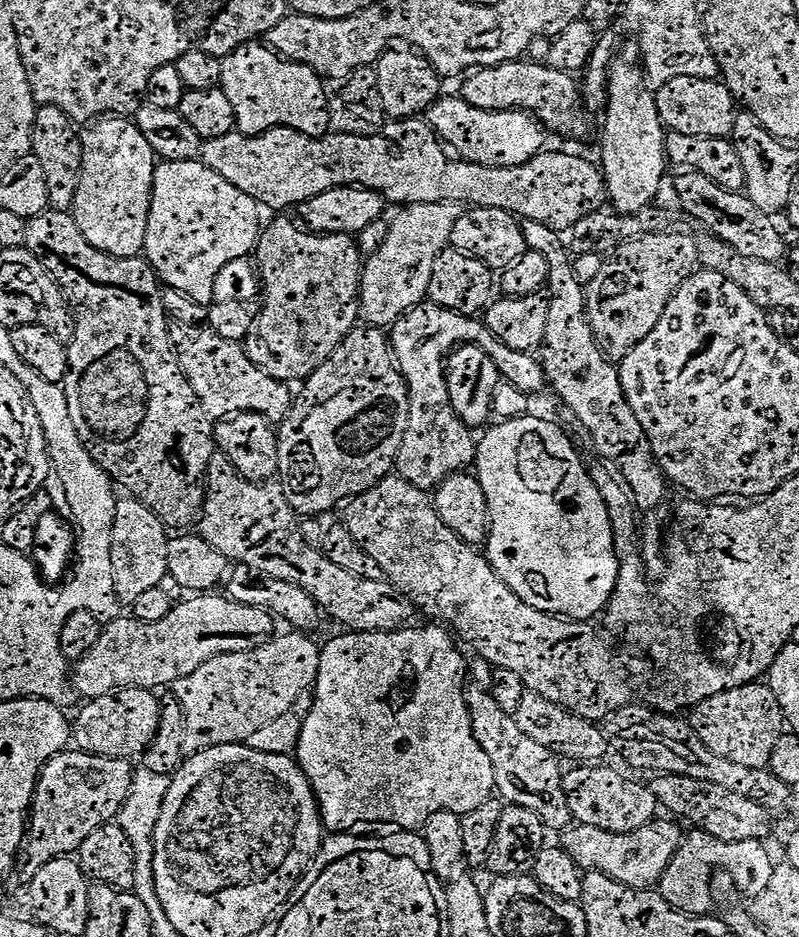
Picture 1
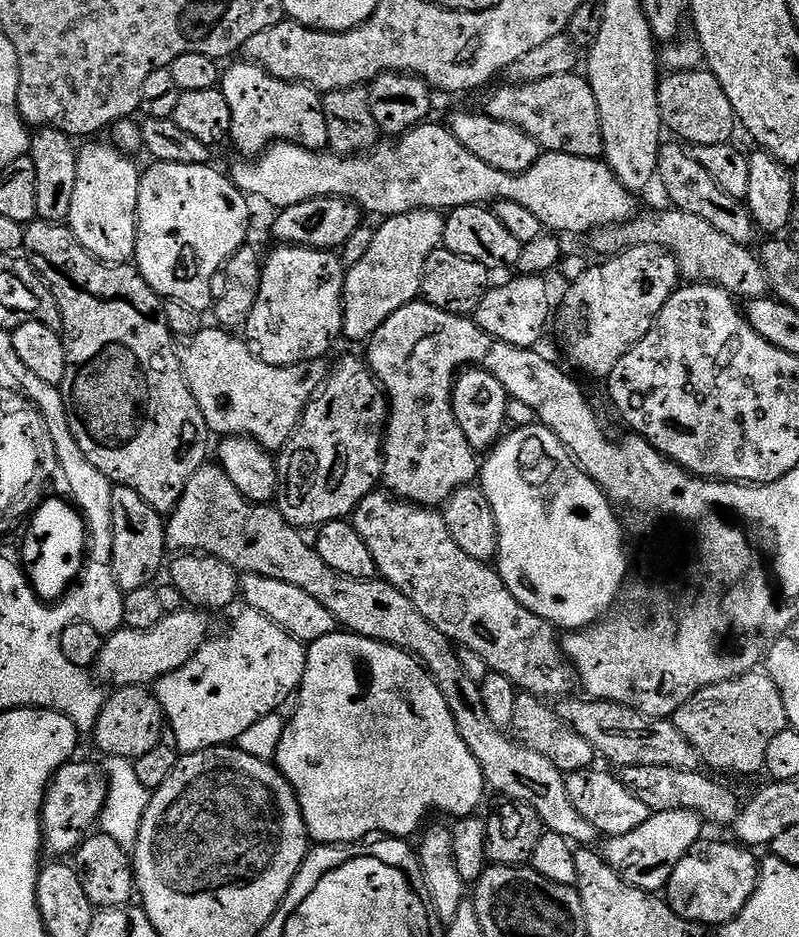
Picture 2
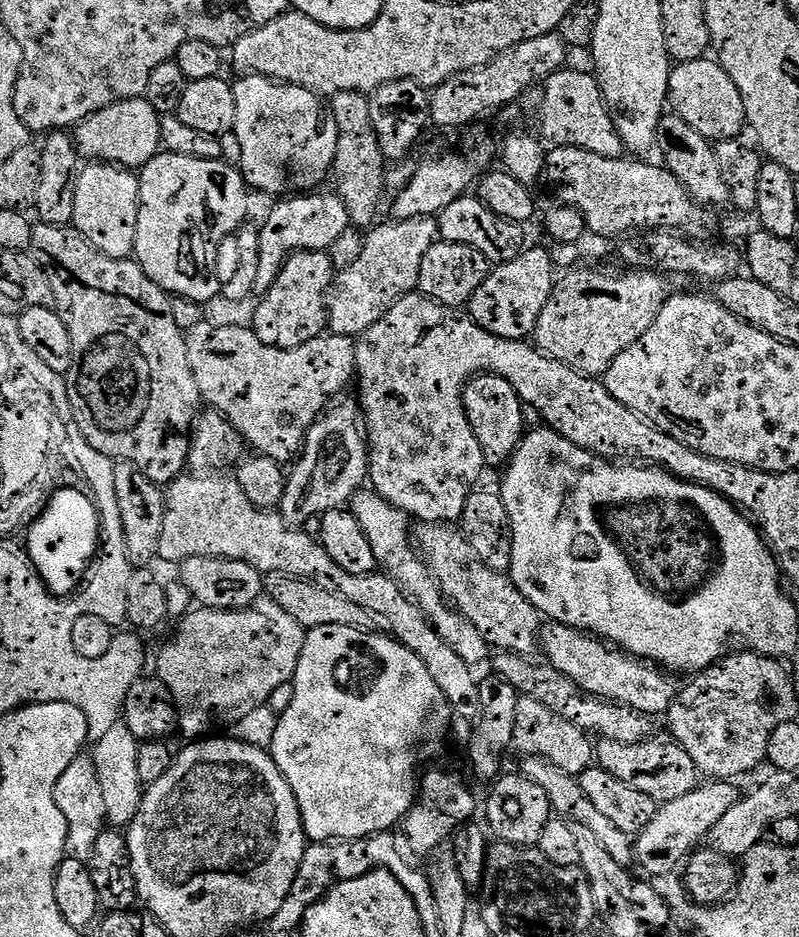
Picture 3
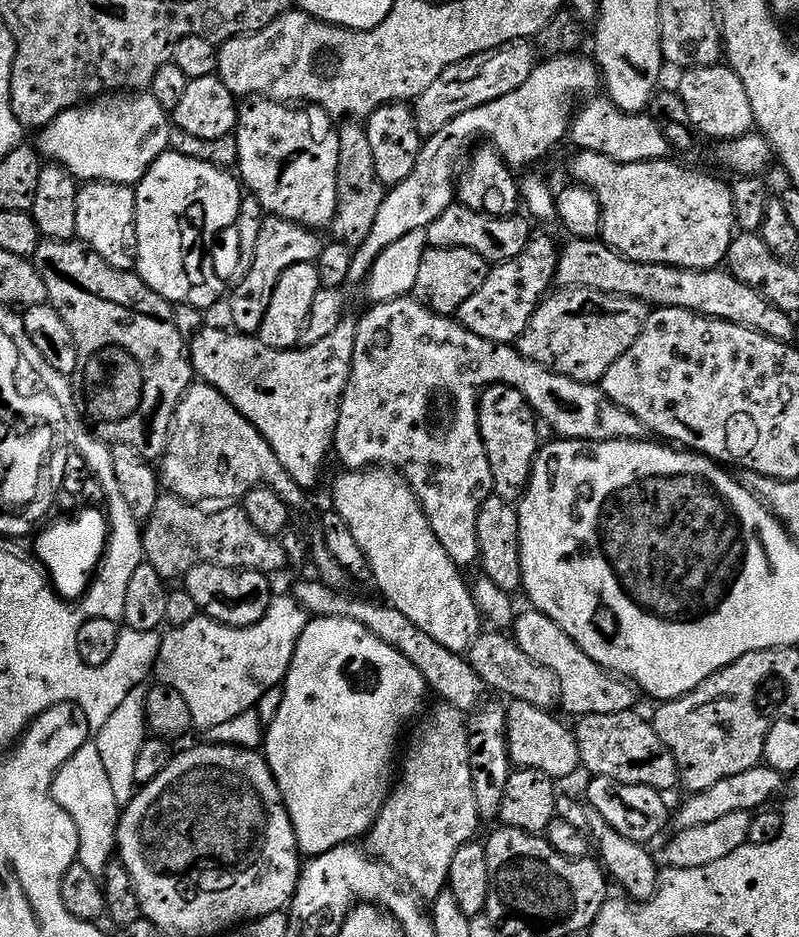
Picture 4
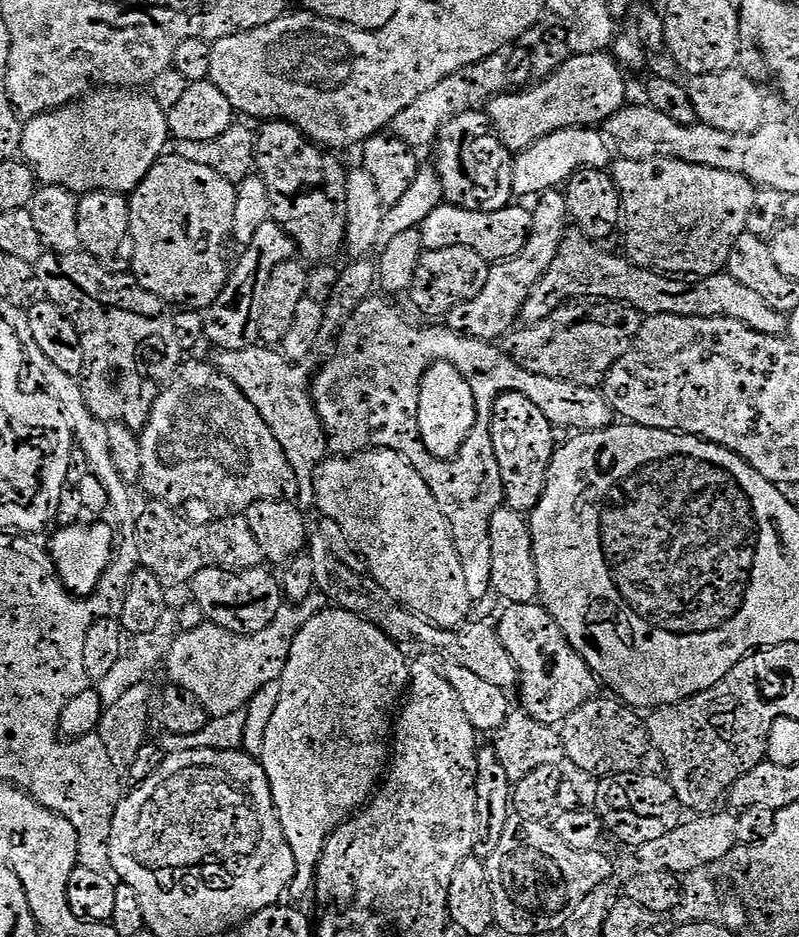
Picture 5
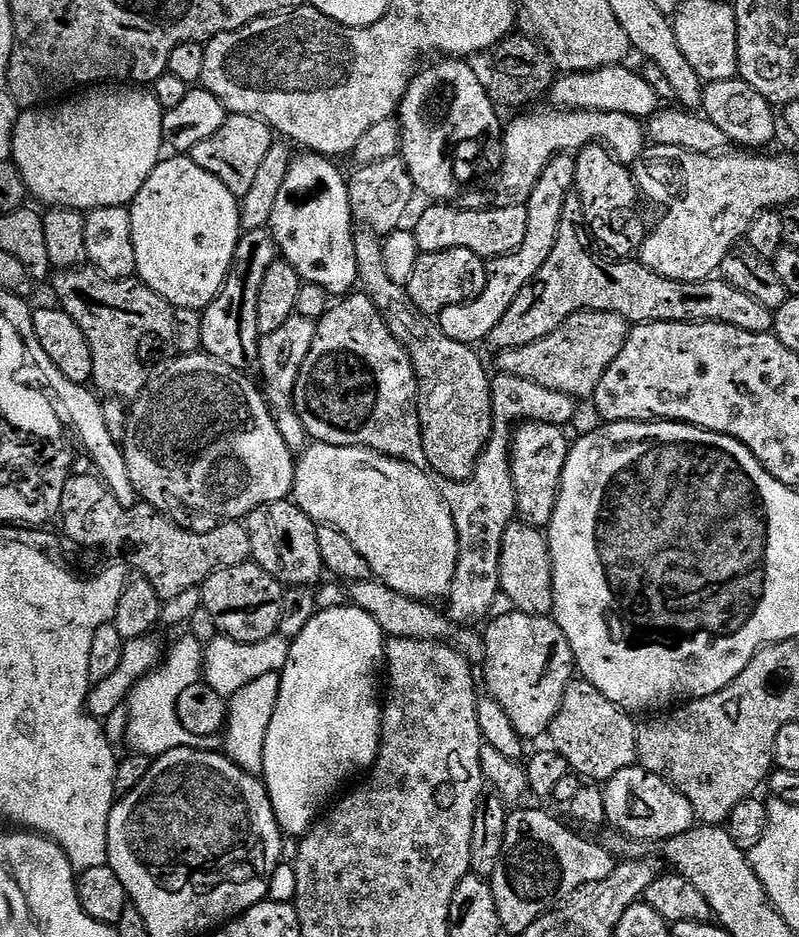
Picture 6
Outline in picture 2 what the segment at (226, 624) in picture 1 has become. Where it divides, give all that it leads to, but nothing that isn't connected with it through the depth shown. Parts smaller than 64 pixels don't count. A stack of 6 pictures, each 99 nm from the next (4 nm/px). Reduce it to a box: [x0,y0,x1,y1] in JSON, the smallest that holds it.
[98,611,209,686]

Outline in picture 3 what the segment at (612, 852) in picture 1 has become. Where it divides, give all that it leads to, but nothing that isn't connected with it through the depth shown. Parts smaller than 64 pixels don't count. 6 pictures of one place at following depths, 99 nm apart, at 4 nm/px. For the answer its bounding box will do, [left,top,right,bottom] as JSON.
[634,780,740,876]

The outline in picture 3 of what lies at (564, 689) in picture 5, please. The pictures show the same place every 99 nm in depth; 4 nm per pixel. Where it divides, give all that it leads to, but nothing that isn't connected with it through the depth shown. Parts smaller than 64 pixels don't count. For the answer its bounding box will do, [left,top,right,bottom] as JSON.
[539,622,678,718]

